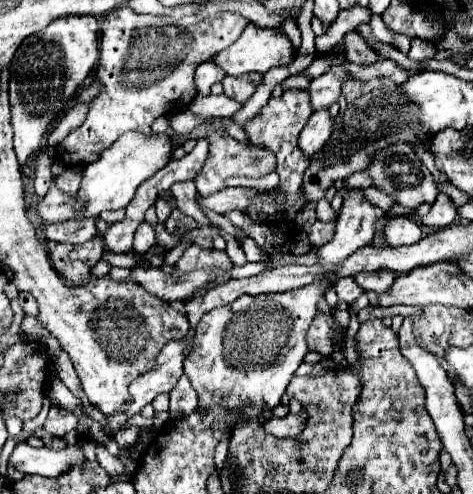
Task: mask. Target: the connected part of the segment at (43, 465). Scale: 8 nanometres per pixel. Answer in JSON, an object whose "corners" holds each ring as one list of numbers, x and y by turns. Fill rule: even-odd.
{"corners":[[18,443,14,453,10,455,10,463,28,475,58,477,74,467,84,467,88,461,84,457,84,449,80,443,68,445,64,449,50,449,50,447,38,449,30,447,28,443]]}

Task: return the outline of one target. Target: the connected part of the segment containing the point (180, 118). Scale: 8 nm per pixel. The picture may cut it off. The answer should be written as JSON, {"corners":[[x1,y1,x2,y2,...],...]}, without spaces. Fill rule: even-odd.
{"corners":[[180,111,178,115,172,115,170,119,170,127,174,133,178,135,186,135,192,131,192,127,204,123,204,121,210,121,210,119,202,119,202,117,192,117,188,111]]}

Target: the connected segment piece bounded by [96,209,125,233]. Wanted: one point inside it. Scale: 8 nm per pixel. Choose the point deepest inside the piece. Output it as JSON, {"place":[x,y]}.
{"place":[106,217]}

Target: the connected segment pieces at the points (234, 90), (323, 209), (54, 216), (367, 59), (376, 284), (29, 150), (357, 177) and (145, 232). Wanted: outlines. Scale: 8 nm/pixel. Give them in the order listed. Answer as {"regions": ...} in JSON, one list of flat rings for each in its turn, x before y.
{"regions":[[[248,73,244,77,224,77,222,85,224,85,224,93,240,103,246,103,252,93,256,91,256,87,262,83,264,75,260,73]],[[326,199,316,203,316,215,318,215,320,221,332,221,332,219,336,219,336,213,332,211,332,207,330,207,330,203]],[[52,177,50,191,46,193,46,197,44,197,44,199,38,203,38,207,36,207,42,225,58,223,58,221,68,221,68,219,74,217,76,209,80,209,80,205,76,205,76,199,74,199,74,197,64,195,64,193,56,187,56,177]],[[348,31,344,35,344,51,348,61,356,65,370,65,376,61,376,51,368,47,368,43,356,31]],[[380,269,380,271,360,271,358,275,354,275,354,281,364,287,366,291,376,291,376,293,384,293,392,281,394,281,394,273]],[[60,17,48,29,26,37,10,63,10,109,14,127,14,151,20,165,32,159,48,131,70,109,78,89,98,63,98,21,94,17]],[[362,171,362,173,354,173,354,175,350,175,346,181,344,181,344,185,348,185,348,187,368,187,370,185,370,177]],[[142,223,138,227,138,231,136,231,136,237,134,237,132,246,133,250,136,253,146,253,154,243,156,243,156,231,154,231,154,227,148,225,148,223]]]}

